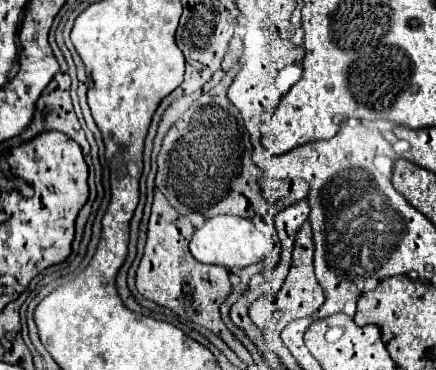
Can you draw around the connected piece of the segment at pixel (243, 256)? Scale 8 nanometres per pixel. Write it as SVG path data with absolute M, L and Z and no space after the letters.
M217 215L217 217L207 219L195 231L195 235L189 243L189 251L197 261L211 263L211 265L221 265L227 271L253 265L253 263L267 257L267 253L265 253L267 247L263 243L261 231L251 221L247 221L243 217L235 217L235 215Z

